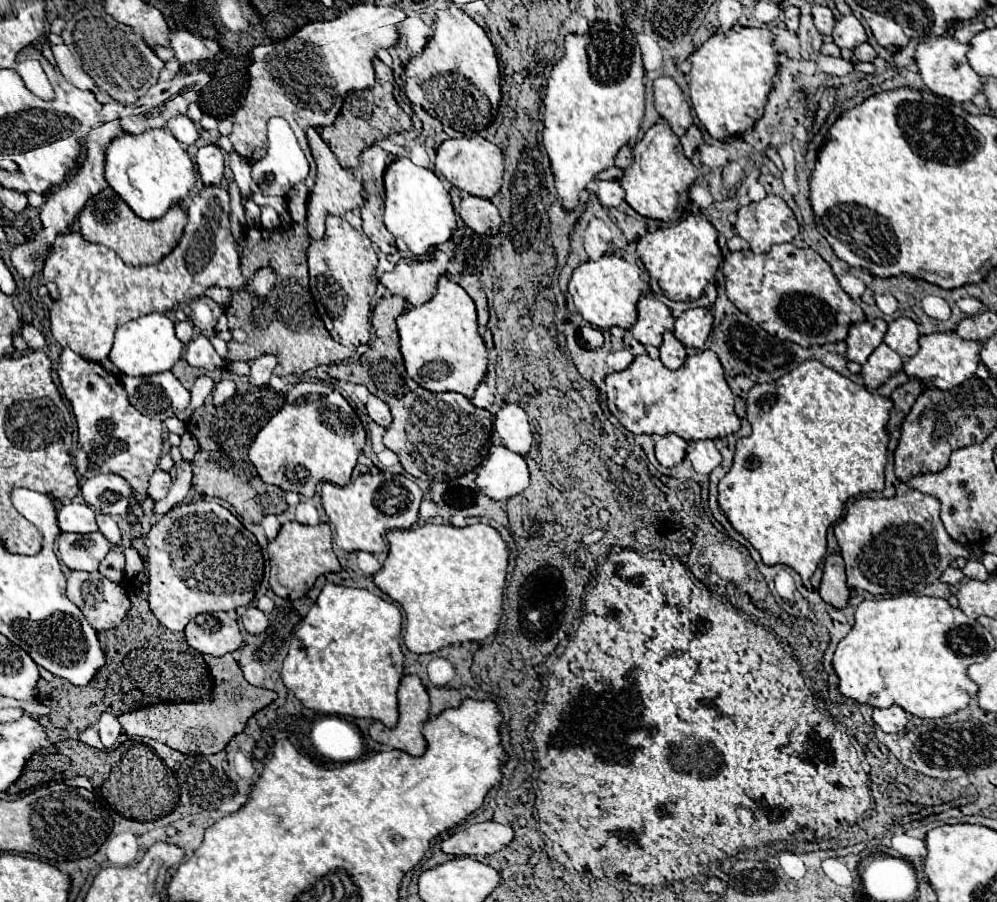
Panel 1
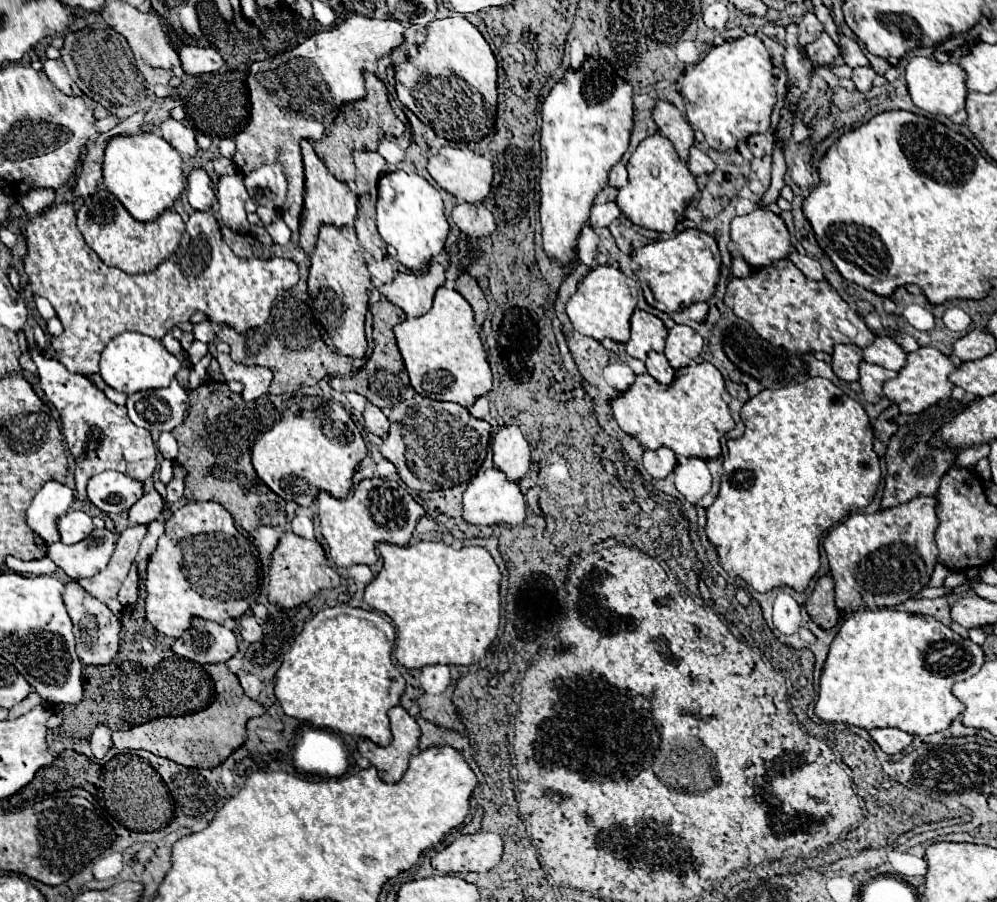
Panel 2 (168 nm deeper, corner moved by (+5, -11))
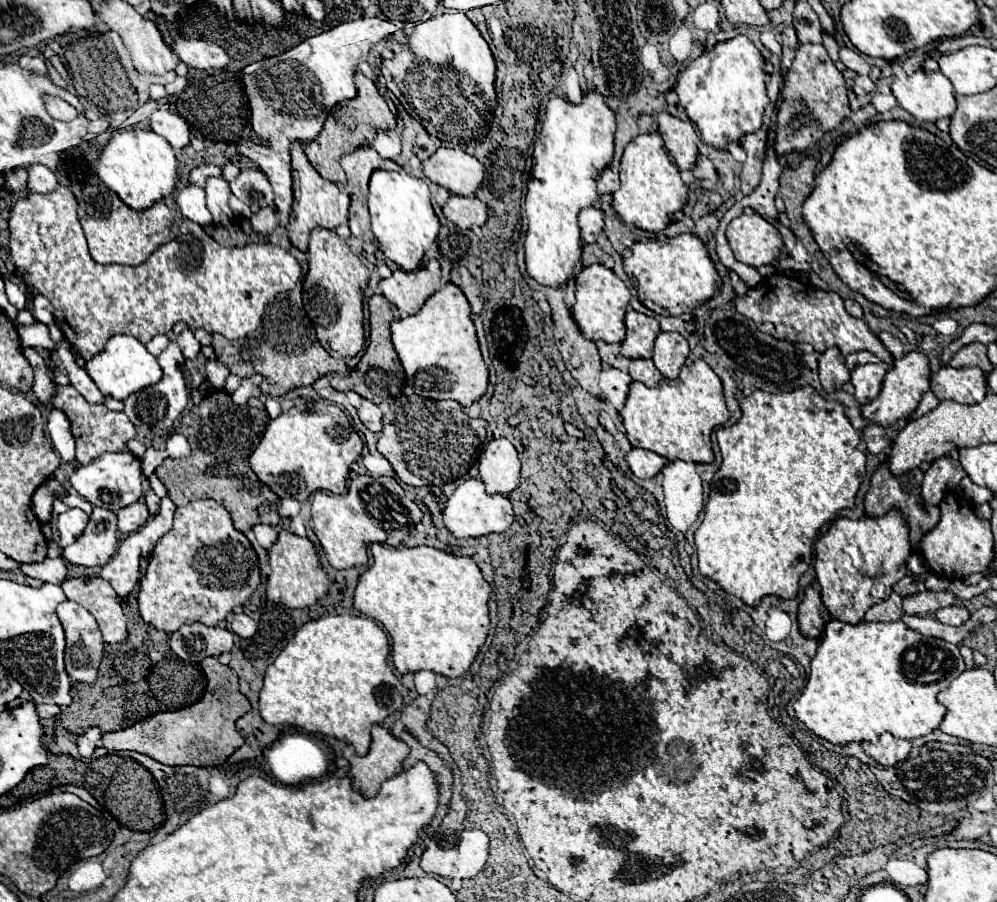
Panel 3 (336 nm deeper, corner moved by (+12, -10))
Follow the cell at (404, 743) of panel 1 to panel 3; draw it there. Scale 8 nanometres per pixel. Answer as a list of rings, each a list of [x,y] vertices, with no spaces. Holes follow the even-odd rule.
[[[381,725],[371,729],[371,747],[365,757],[359,757],[351,745],[343,749],[343,757],[349,761],[351,785],[367,799],[377,795],[383,781],[397,775],[407,755],[409,747]]]

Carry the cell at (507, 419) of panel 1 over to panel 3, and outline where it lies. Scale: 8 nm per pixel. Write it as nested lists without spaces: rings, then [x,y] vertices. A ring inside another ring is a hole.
[[[493,439],[483,455],[481,455],[481,463],[479,463],[479,479],[485,483],[485,489],[489,495],[509,495],[511,491],[515,491],[519,487],[519,455],[517,449],[513,447],[513,443],[509,439]]]

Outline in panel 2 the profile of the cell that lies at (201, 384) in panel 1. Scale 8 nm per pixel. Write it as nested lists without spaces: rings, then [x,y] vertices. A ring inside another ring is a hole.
[[[208,352],[204,358],[202,358],[202,362],[198,362],[194,368],[192,368],[192,372],[190,372],[190,378],[188,378],[188,390],[196,390],[202,382],[204,382],[204,376],[206,376],[206,368],[208,368],[208,364],[212,360],[213,356]]]

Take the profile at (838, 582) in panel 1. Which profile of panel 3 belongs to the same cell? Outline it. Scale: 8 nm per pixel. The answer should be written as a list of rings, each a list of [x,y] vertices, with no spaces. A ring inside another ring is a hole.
[[[815,587],[805,589],[805,599],[799,605],[797,619],[799,619],[799,631],[807,639],[819,639],[823,635],[825,625],[831,621],[831,615],[827,613],[821,595]]]

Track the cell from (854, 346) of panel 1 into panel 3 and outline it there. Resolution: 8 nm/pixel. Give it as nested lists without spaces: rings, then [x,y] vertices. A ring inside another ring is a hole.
[[[827,349],[819,355],[819,381],[827,393],[841,389],[849,379],[849,369],[839,349]]]

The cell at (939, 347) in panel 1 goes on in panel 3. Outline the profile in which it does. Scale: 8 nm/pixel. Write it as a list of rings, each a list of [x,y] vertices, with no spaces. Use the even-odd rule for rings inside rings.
[[[911,351],[903,359],[897,359],[895,367],[887,371],[879,397],[875,401],[867,403],[861,411],[861,415],[863,415],[863,419],[867,419],[875,425],[891,427],[897,419],[909,417],[909,413],[919,405],[921,395],[925,391],[929,391],[929,359],[921,351]]]

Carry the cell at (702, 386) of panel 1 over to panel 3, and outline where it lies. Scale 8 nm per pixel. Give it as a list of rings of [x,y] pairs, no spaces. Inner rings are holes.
[[[705,361],[691,363],[691,369],[683,369],[679,383],[677,381],[661,381],[655,387],[645,387],[643,383],[631,383],[631,391],[627,397],[627,403],[621,411],[623,425],[627,429],[627,439],[633,447],[655,451],[667,459],[681,459],[681,461],[693,461],[693,463],[713,463],[713,449],[711,449],[711,431],[717,425],[727,423],[729,411],[723,397],[723,385],[721,379],[713,373],[713,369]]]

